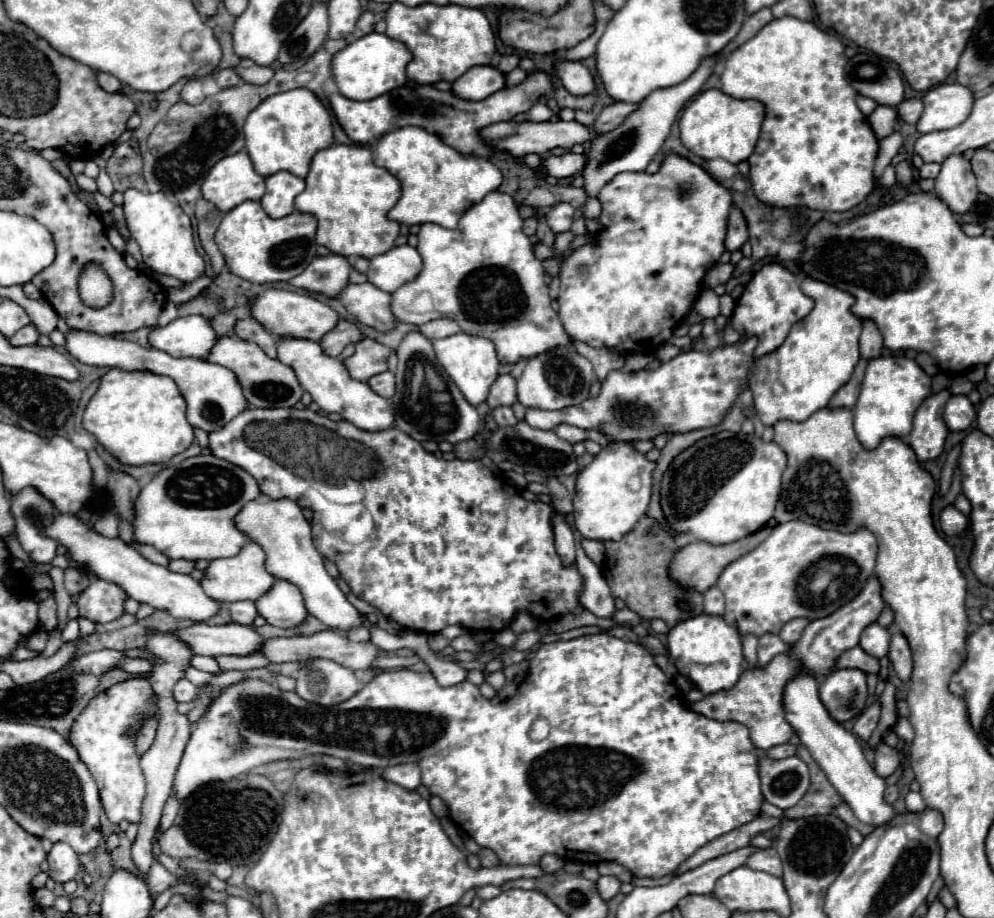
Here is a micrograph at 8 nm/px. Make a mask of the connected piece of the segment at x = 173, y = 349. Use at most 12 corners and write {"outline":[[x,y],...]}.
{"outline":[[203,316],[177,318],[149,336],[175,358],[205,358],[217,332]]}

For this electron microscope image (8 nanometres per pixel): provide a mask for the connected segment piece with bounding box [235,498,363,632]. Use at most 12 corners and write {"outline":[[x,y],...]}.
{"outline":[[253,500],[237,528],[295,584],[309,614],[349,632],[363,614],[327,574],[293,500]]}

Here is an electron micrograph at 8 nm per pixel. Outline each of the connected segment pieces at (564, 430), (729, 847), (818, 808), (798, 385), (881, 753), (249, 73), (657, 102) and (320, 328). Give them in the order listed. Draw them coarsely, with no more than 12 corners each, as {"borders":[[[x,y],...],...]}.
{"borders":[[[559,424],[557,436],[571,444],[583,442],[585,430]],[[759,816],[701,846],[673,872],[685,874],[717,856],[749,846],[753,836],[779,826]],[[805,746],[797,756],[807,762],[811,786],[787,818],[829,814],[843,802]],[[853,294],[815,308],[749,372],[765,426],[825,408],[861,358]],[[879,742],[875,748],[875,772],[887,778],[901,764],[899,752]],[[251,60],[235,66],[249,84],[267,84],[275,70]],[[715,70],[655,90],[619,128],[595,138],[581,172],[587,196],[619,172],[643,172],[677,112]],[[265,290],[251,314],[277,336],[323,340],[339,314],[299,292]]]}

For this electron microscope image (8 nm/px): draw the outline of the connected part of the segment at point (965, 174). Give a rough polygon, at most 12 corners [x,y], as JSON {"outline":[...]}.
{"outline":[[963,154],[949,156],[935,194],[957,214],[977,200],[977,178]]}

